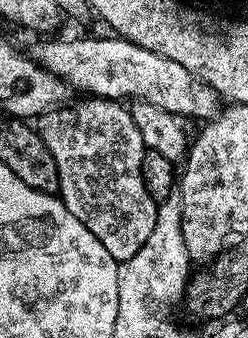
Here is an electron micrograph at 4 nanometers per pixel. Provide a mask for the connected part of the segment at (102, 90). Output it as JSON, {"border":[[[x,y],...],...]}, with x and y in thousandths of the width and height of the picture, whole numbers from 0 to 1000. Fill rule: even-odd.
{"border":[[[198,109],[185,127],[165,127],[153,133],[137,151],[125,151],[129,172],[145,178],[145,186],[169,198],[173,207],[198,210],[230,234],[246,234],[266,246],[266,251],[298,263],[306,272],[339,275],[359,287],[387,287],[399,293],[448,293],[460,299],[565,299],[573,305],[605,305],[609,311],[641,311],[641,322],[673,322],[673,334],[706,334],[742,346],[750,355],[762,352],[810,352],[806,358],[855,355],[859,343],[875,337],[883,325],[883,284],[867,263],[851,263],[815,234],[790,234],[770,216],[754,216],[754,204],[738,204],[738,192],[714,189],[706,180],[690,180],[673,169],[657,169],[641,157],[609,157],[593,145],[577,145],[560,133],[544,133],[528,121],[484,109],[435,109],[440,115],[214,115],[230,109]]]}

